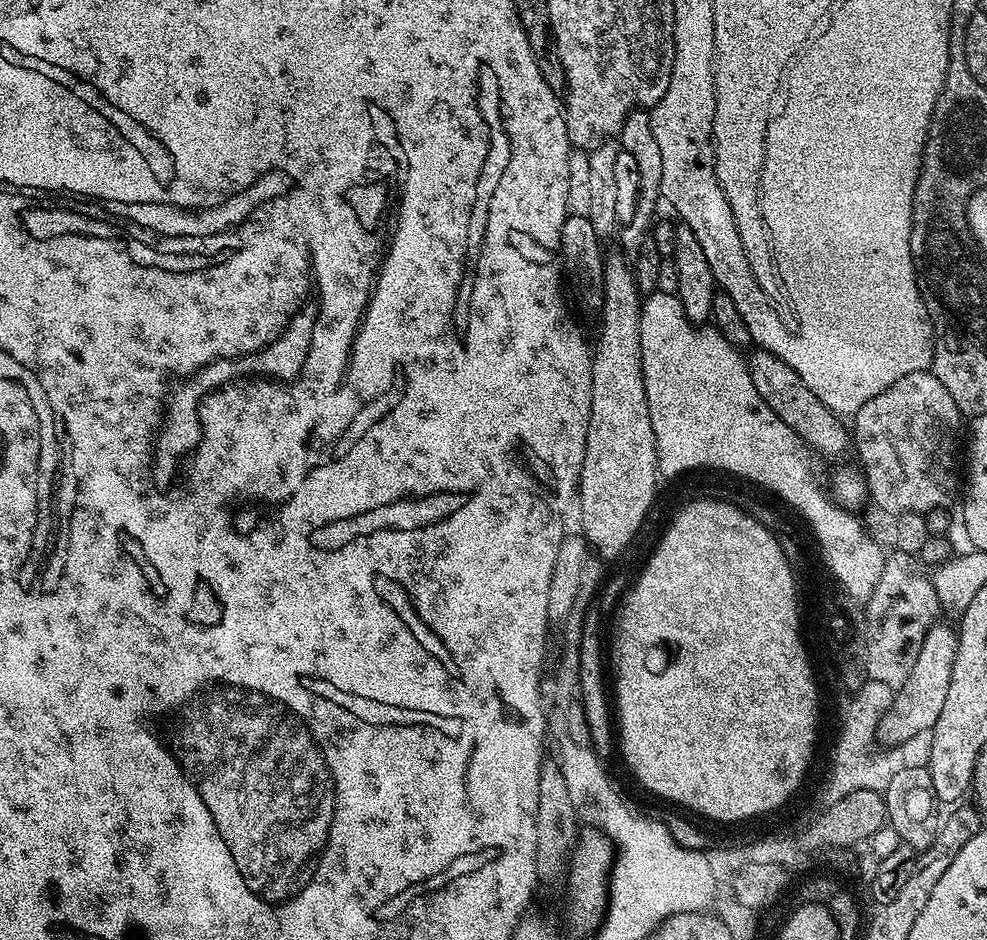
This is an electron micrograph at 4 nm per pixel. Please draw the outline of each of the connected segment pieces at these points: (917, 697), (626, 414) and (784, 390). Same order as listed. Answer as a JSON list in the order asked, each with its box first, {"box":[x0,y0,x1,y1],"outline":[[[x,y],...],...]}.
[{"box":[875,622,957,746],"outline":[[[942,622],[933,624],[926,633],[909,678],[895,691],[893,704],[877,726],[875,739],[881,745],[902,746],[900,744],[922,735],[923,732],[924,735],[931,733],[932,727],[938,722],[938,714],[942,714],[946,693],[950,690],[950,674],[954,674],[957,643],[957,629],[947,628]]]},{"box":[578,255,656,557],"outline":[[[605,255],[604,258],[604,298],[600,301],[598,315],[600,315],[600,337],[594,340],[594,351],[592,352],[592,405],[590,406],[590,420],[588,428],[592,431],[592,440],[588,440],[588,457],[584,464],[584,478],[578,485],[578,508],[580,504],[580,528],[585,540],[593,549],[596,548],[601,557],[616,556],[632,539],[636,536],[636,531],[644,524],[644,519],[648,516],[648,511],[652,508],[652,499],[656,496],[656,443],[654,442],[654,426],[650,422],[650,406],[646,402],[646,382],[644,381],[644,371],[642,370],[642,342],[640,341],[640,306],[642,303],[642,293],[636,284],[636,273],[633,265],[629,263],[623,255]]]},{"box":[747,350,850,457],"outline":[[[756,350],[753,353],[753,356],[747,357],[748,373],[750,378],[754,378],[758,394],[762,394],[762,402],[766,402],[766,406],[770,406],[770,410],[774,410],[774,414],[778,414],[778,418],[790,426],[790,430],[802,434],[810,446],[815,446],[820,457],[840,456],[847,448],[849,451],[850,432],[845,421],[831,412],[818,398],[818,394],[814,394],[814,390],[802,382],[795,367],[791,363],[788,365],[783,355],[775,356],[767,350]]]}]

